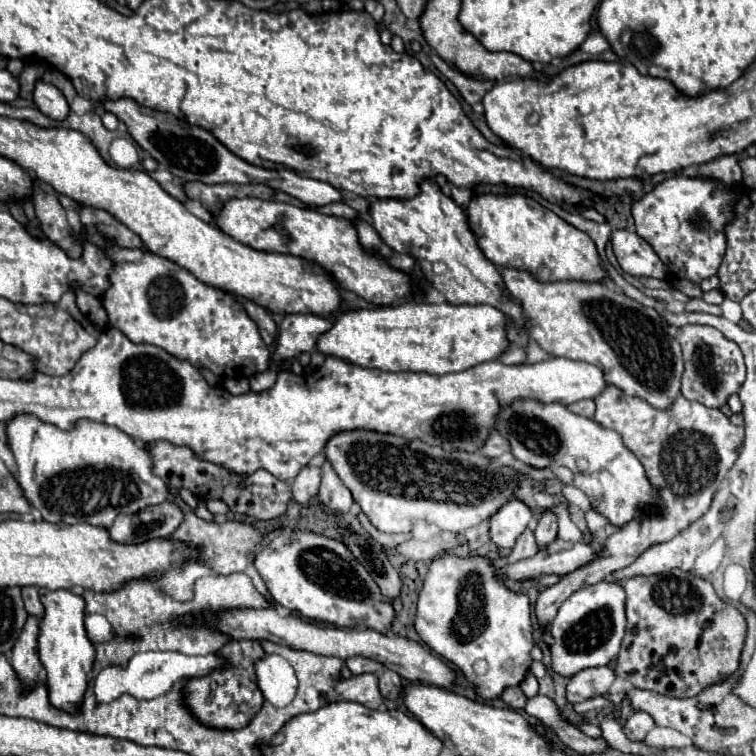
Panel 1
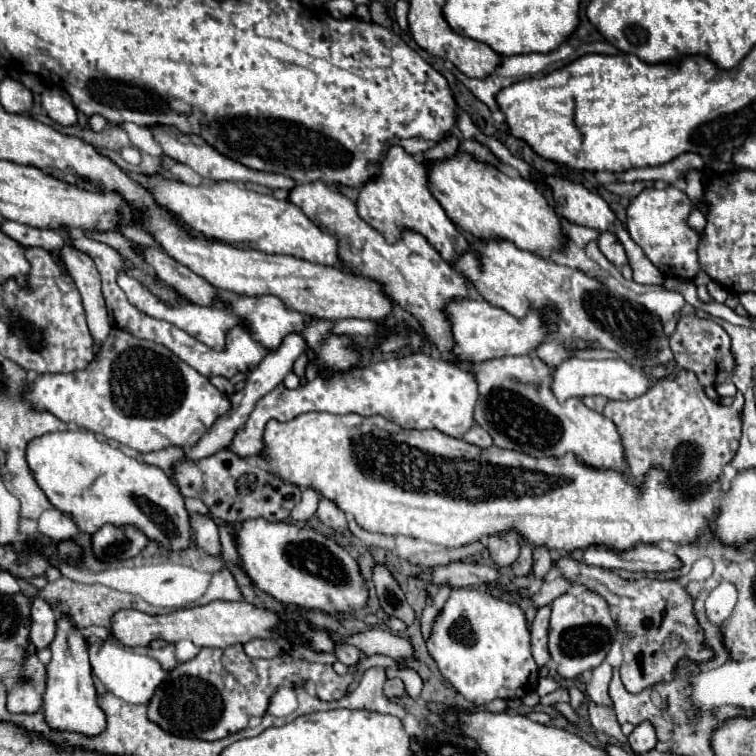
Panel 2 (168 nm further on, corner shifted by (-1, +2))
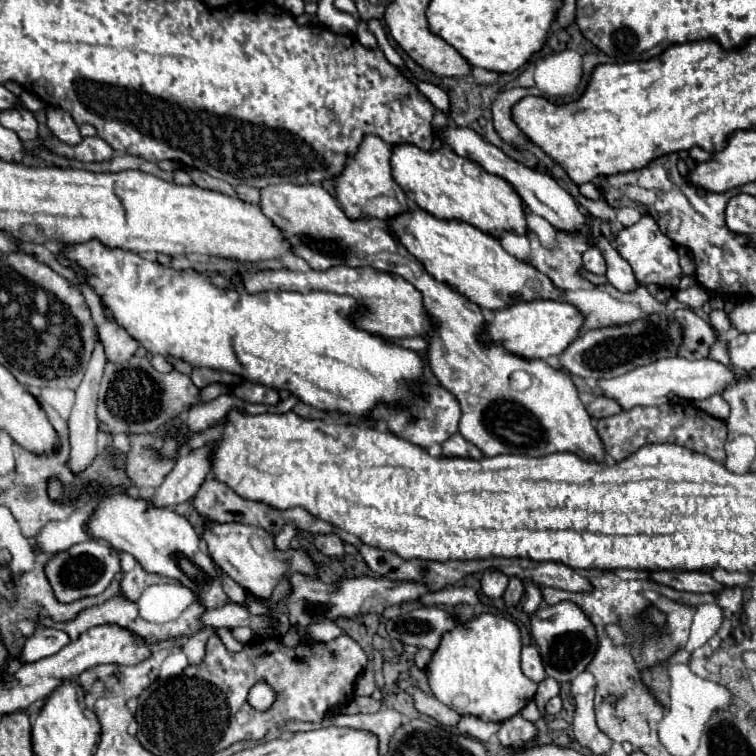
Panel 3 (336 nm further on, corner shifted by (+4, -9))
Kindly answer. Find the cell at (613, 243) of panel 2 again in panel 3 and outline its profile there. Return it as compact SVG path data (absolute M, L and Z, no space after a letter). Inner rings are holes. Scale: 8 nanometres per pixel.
M589 246L589 250L583 252L583 268L593 274L605 274L605 260L597 246Z

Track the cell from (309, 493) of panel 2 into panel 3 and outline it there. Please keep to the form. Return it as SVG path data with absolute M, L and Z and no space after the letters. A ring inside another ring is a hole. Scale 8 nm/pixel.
M287 524L277 536L275 536L275 546L277 550L289 550L289 544L293 540L293 536L297 534L297 528L293 528L293 524Z

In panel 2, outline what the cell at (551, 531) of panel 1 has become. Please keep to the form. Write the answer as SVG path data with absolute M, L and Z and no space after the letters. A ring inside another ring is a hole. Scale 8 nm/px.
M536 547L534 549L534 575L544 579L544 575L552 569L552 557L548 547Z

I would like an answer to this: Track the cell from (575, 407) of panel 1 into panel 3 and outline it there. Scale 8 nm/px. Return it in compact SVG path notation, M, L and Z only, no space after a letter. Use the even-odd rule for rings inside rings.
M597 396L593 402L589 402L587 412L589 412L589 416L593 416L595 420L599 420L599 418L607 418L607 416L613 416L613 414L621 412L621 406L619 406L619 402L613 400L613 398Z

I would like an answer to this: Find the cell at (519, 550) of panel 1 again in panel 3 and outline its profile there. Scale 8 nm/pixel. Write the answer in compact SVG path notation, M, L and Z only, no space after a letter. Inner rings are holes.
M509 580L509 586L507 586L505 594L503 594L505 606L507 606L507 608L517 606L519 600L521 600L521 596L523 596L523 582L521 582L521 580Z

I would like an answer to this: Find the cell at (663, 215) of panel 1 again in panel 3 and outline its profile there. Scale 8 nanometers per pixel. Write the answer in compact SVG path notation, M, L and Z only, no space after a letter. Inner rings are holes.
M643 216L637 224L629 226L629 228L623 228L619 234L617 234L617 240L615 240L615 248L617 252L621 254L623 260L627 260L637 276L637 282L641 286L647 286L647 284L659 284L663 288L671 288L675 290L683 272L679 268L679 258L677 258L677 248L673 244L673 240L669 240L659 228L657 228L657 222L651 218L651 216Z

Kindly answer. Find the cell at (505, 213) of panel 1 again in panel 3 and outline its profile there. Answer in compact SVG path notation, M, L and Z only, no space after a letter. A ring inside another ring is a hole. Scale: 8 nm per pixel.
M395 144L391 146L389 160L393 180L403 188L405 196L425 212L441 218L449 216L449 220L453 220L453 216L457 216L457 220L469 220L469 224L489 234L501 234L507 230L527 232L525 212L517 192L513 192L505 180L483 168L479 168L479 176L467 176L463 172L465 158L457 156L449 146L423 150L415 144Z

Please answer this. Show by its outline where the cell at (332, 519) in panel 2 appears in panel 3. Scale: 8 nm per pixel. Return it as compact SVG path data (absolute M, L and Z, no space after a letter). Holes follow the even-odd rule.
M315 536L315 548L331 558L343 556L343 542L339 536Z

